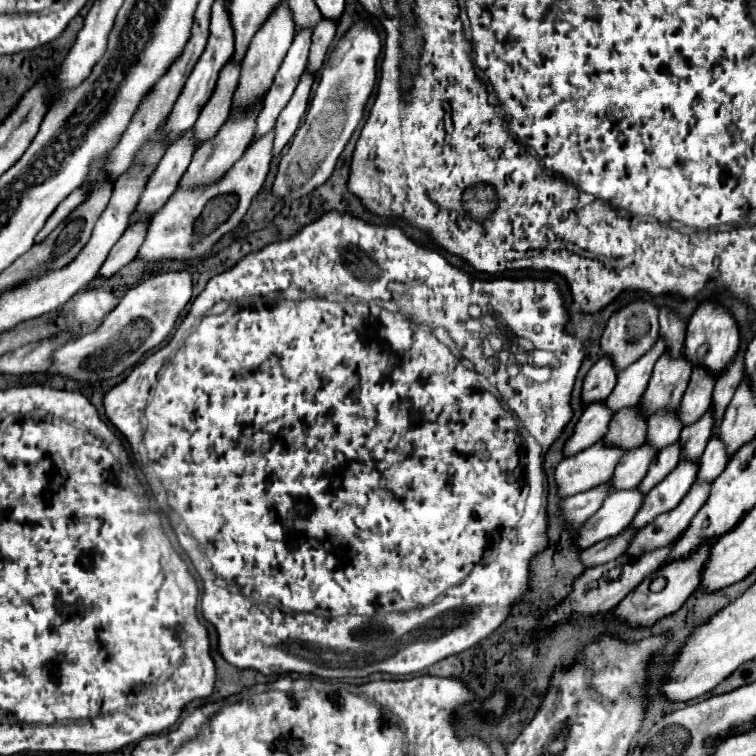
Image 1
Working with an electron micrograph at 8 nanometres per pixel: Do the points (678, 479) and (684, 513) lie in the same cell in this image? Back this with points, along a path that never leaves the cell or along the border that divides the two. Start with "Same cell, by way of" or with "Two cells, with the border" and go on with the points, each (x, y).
Two cells, with the border (639, 530), (648, 525), (648, 523), (651, 523), (658, 515), (675, 509), (697, 481)

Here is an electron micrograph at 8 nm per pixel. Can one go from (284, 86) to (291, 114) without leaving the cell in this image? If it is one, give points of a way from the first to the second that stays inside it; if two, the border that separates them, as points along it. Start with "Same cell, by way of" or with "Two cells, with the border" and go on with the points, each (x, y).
Two cells, with the border (275, 128), (276, 119), (292, 98), (297, 82), (300, 80), (300, 75), (307, 68)

